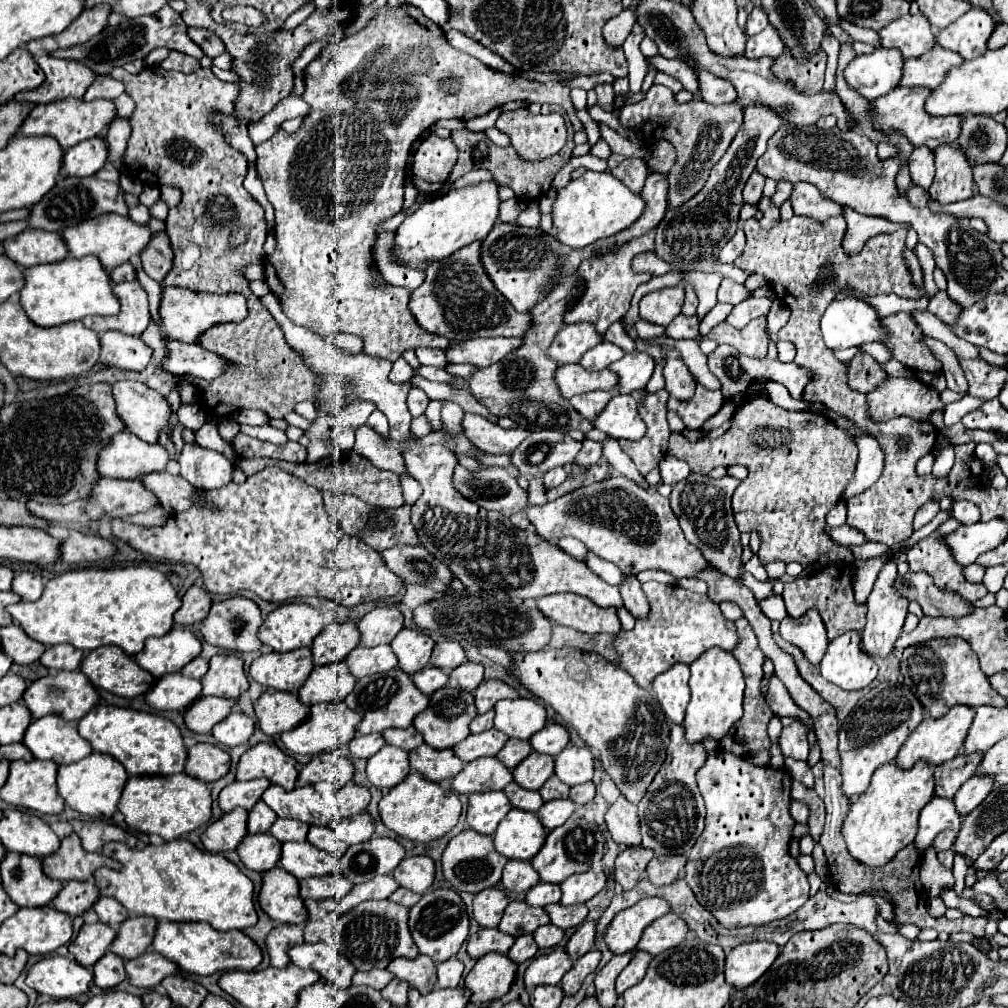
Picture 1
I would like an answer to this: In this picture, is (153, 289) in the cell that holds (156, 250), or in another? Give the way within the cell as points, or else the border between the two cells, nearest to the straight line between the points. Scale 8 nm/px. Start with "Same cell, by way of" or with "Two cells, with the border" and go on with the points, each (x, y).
Two cells, with the border (138, 261), (141, 263), (144, 272), (146, 272), (146, 274), (148, 274), (150, 278), (154, 279), (158, 283), (161, 283)

